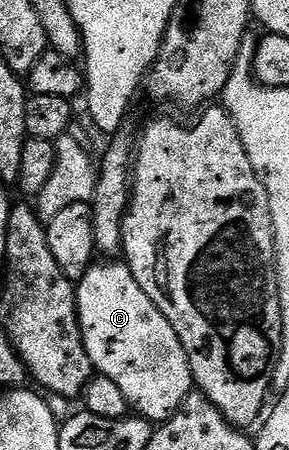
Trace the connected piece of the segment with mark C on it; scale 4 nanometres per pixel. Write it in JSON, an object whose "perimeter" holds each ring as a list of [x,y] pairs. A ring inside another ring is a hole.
{"perimeter":[[[95,263],[89,268],[87,275],[83,275],[83,279],[76,282],[75,288],[77,291],[77,322],[81,324],[83,343],[87,347],[87,355],[91,359],[94,370],[100,376],[111,379],[111,383],[116,383],[119,386],[119,391],[123,391],[130,410],[134,414],[144,417],[146,421],[150,423],[164,423],[169,418],[175,416],[181,404],[187,399],[187,395],[194,392],[195,389],[193,372],[187,359],[187,351],[183,351],[183,343],[179,343],[179,335],[175,335],[175,327],[171,327],[171,323],[167,323],[167,319],[159,311],[159,307],[155,307],[155,303],[151,303],[151,299],[147,299],[143,287],[139,287],[139,283],[135,283],[135,279],[131,275],[128,265],[124,263],[118,263],[118,265],[101,265],[101,263]]]}

